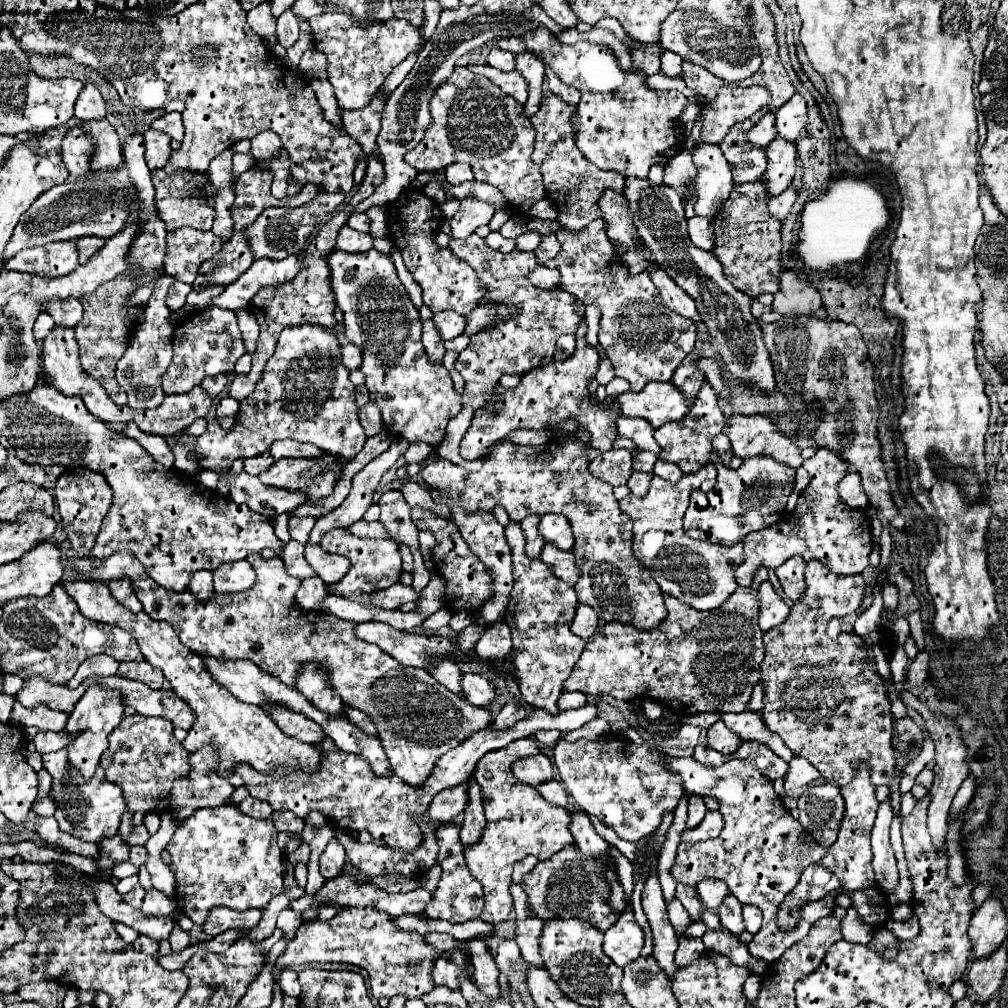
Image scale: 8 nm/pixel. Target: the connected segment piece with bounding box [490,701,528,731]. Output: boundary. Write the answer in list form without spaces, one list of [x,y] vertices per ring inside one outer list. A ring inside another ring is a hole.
[[[508,701],[508,703],[502,707],[502,711],[498,713],[498,717],[494,719],[494,723],[490,725],[490,729],[500,729],[500,731],[504,731],[504,729],[514,727],[514,725],[524,717],[524,711],[528,711],[528,709],[526,709],[522,703]]]

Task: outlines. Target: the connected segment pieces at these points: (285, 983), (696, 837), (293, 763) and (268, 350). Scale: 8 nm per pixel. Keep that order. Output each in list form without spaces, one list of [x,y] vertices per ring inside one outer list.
[[[282,969],[282,973],[280,973],[280,989],[284,991],[284,995],[290,995],[290,997],[300,995],[300,983],[298,983],[296,971]]]
[[[708,811],[704,821],[696,829],[684,829],[682,831],[682,841],[686,843],[698,843],[698,841],[708,841],[720,835],[722,831],[722,815],[718,811]]]
[[[66,581],[62,583],[66,591],[72,595],[72,599],[78,603],[80,613],[92,621],[116,625],[124,631],[128,631],[136,641],[144,655],[144,659],[160,669],[164,677],[170,681],[172,689],[180,699],[184,699],[196,713],[196,723],[188,731],[186,741],[182,743],[190,753],[196,749],[202,749],[204,745],[216,745],[220,749],[220,761],[226,767],[232,767],[236,763],[250,763],[260,773],[270,773],[272,769],[282,775],[292,769],[302,771],[316,771],[320,763],[320,747],[308,745],[302,741],[296,741],[294,737],[284,735],[276,723],[258,707],[236,701],[232,693],[228,693],[224,687],[216,685],[206,671],[202,657],[184,647],[176,635],[176,631],[168,623],[154,621],[148,617],[148,613],[130,613],[126,607],[122,607],[110,593],[108,585],[98,581]]]
[[[368,155],[366,157],[366,175],[364,175],[364,181],[360,183],[356,195],[350,199],[350,203],[346,205],[344,211],[332,215],[324,225],[322,229],[318,231],[318,235],[314,239],[308,241],[308,247],[306,247],[306,257],[304,257],[304,269],[290,281],[286,281],[284,285],[280,287],[266,287],[266,289],[260,289],[256,293],[256,297],[252,299],[250,303],[250,311],[252,315],[258,319],[258,325],[260,325],[260,337],[256,341],[256,351],[252,353],[252,369],[250,373],[246,375],[234,375],[230,385],[228,385],[228,395],[234,397],[236,401],[242,401],[246,399],[252,391],[254,391],[254,385],[256,381],[260,379],[264,367],[266,367],[266,361],[270,359],[270,355],[274,353],[274,347],[276,347],[276,341],[278,341],[278,335],[280,331],[286,327],[286,325],[320,325],[324,329],[336,329],[336,319],[334,319],[334,297],[332,297],[332,291],[330,291],[330,281],[328,281],[328,267],[326,267],[326,261],[324,257],[334,249],[334,243],[336,243],[336,235],[338,235],[338,229],[346,223],[348,219],[348,213],[350,209],[360,203],[362,199],[370,197],[374,193],[374,189],[384,181],[384,169],[382,169],[382,161],[378,159],[378,155]]]

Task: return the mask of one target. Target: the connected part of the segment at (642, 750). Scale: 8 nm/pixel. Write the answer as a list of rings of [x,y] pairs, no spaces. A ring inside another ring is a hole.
[[[606,733],[596,741],[578,739],[568,743],[560,739],[554,745],[554,763],[574,801],[586,813],[594,813],[604,825],[612,827],[624,841],[648,837],[660,825],[662,813],[674,811],[684,793],[682,779],[664,769],[660,751],[652,741],[634,745],[614,733]]]

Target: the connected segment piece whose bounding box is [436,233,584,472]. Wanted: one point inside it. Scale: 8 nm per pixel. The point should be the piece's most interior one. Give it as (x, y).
(527, 340)

